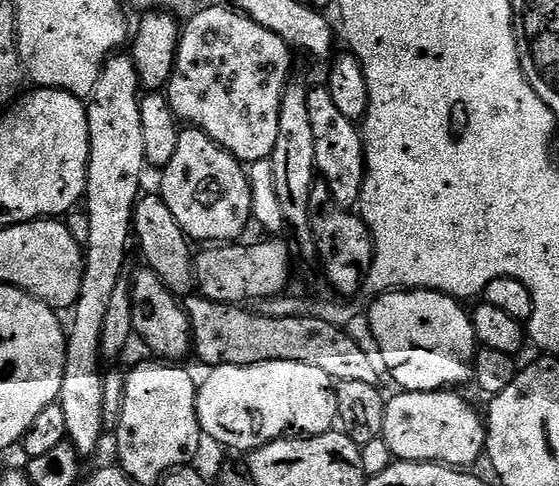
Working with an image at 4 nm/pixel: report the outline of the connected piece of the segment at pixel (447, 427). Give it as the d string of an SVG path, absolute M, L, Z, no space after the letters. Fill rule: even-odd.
M405 390L399 391L397 394L399 396L389 397L386 400L386 413L384 414L384 426L382 427L381 438L386 440L388 450L391 452L394 458L399 461L404 460L417 460L419 464L449 464L452 468L461 468L463 470L469 469L470 464L474 464L479 459L483 459L486 450L486 426L483 417L478 416L478 412L465 400L462 396L457 396L457 391L454 390L443 390L441 392L407 392Z

